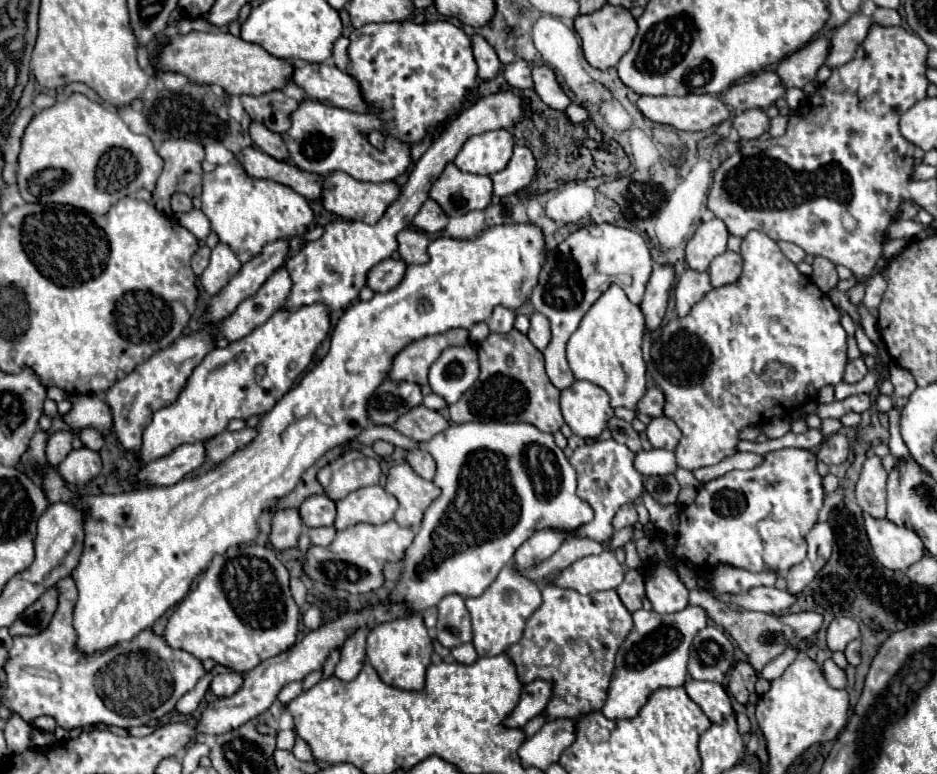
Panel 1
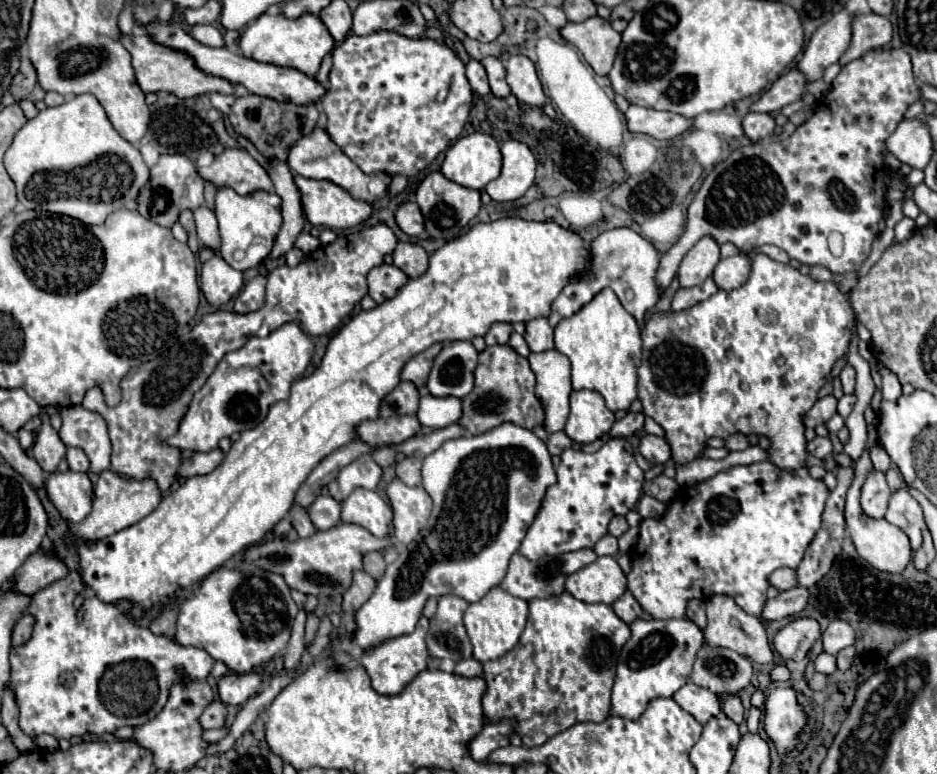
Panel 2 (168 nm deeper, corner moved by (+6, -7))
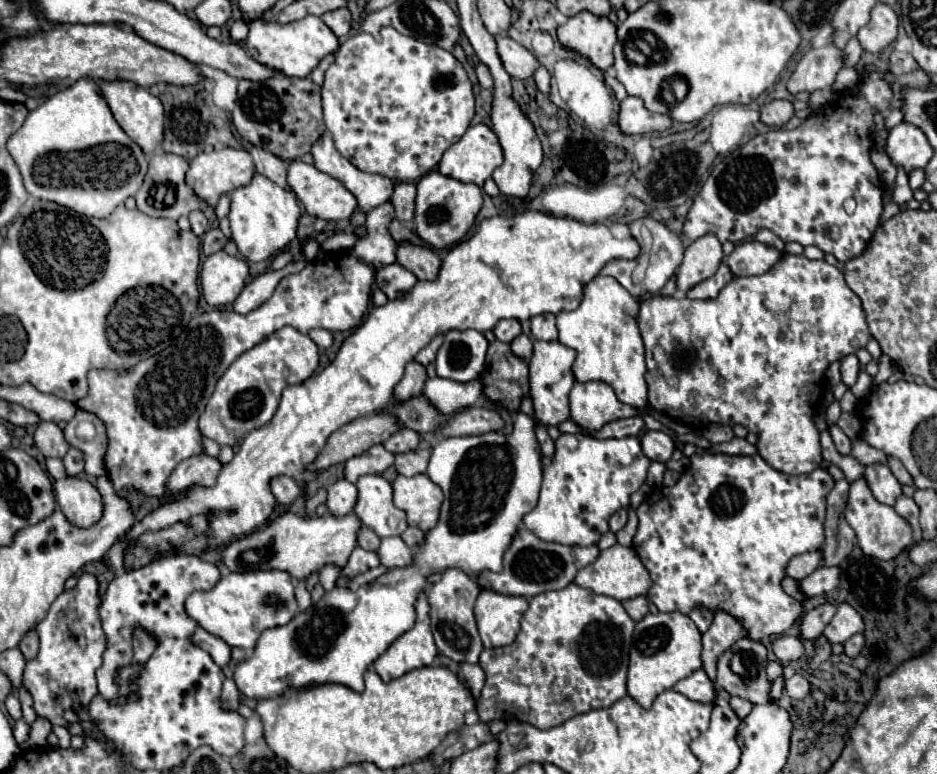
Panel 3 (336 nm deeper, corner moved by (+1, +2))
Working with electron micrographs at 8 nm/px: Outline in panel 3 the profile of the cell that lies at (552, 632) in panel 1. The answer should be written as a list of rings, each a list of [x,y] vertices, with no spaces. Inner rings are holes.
[[[575,582],[561,590],[533,596],[529,602],[529,610],[523,614],[521,632],[515,642],[511,646],[483,650],[481,654],[479,664],[485,670],[487,680],[477,700],[479,718],[483,722],[519,720],[539,730],[549,730],[577,714],[597,708],[609,708],[627,694],[625,680],[633,628],[635,622],[629,618],[621,602],[585,590]]]

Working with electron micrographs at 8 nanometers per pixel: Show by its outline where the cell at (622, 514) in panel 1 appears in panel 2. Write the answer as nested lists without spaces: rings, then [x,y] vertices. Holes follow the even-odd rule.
[[[614,517],[614,519],[610,521],[610,525],[608,525],[608,533],[614,535],[614,537],[620,537],[620,535],[626,533],[626,531],[628,531],[628,523],[626,523],[624,517]]]

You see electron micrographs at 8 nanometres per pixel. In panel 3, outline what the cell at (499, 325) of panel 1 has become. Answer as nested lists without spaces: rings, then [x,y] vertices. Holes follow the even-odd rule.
[[[499,320],[497,326],[493,328],[493,334],[501,342],[511,342],[515,336],[521,334],[521,324],[519,320]]]

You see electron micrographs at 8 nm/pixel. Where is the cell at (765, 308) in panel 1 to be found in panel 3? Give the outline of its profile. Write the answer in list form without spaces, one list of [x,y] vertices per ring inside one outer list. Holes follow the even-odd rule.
[[[783,254],[781,260],[767,270],[761,276],[747,276],[747,278],[733,278],[715,300],[675,300],[669,296],[655,296],[641,302],[639,310],[639,330],[645,342],[645,354],[647,354],[647,374],[645,382],[649,386],[649,406],[677,418],[691,426],[705,426],[705,424],[717,424],[727,422],[729,426],[741,424],[749,432],[755,432],[759,436],[757,450],[767,464],[771,464],[775,470],[785,474],[807,474],[813,472],[821,464],[821,446],[819,446],[819,430],[813,422],[813,408],[817,406],[821,392],[823,392],[823,374],[827,366],[835,360],[843,360],[847,354],[855,354],[859,348],[865,348],[869,340],[869,328],[865,322],[865,312],[861,308],[859,296],[847,286],[843,272],[837,266],[827,264],[825,260],[809,260],[805,256],[793,256]]]

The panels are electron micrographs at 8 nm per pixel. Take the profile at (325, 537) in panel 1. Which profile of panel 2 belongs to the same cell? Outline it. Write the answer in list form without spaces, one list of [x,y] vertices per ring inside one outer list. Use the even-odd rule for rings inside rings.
[[[294,505],[288,513],[288,521],[292,523],[292,527],[298,531],[300,537],[310,537],[314,533],[314,525],[306,513],[306,509],[302,509],[300,505]]]

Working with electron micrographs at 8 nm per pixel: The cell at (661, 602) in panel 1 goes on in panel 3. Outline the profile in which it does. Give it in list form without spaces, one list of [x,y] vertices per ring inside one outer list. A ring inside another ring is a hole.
[[[697,452],[691,456],[691,464],[689,468],[683,472],[683,476],[677,480],[675,486],[667,488],[655,488],[645,502],[641,502],[641,506],[637,508],[637,516],[639,516],[639,526],[637,526],[637,534],[633,538],[633,550],[637,552],[637,556],[641,558],[641,562],[645,564],[645,568],[649,570],[651,576],[651,588],[647,592],[647,600],[653,602],[659,612],[683,612],[689,614],[691,608],[695,608],[695,604],[703,604],[709,610],[725,610],[731,616],[735,616],[737,620],[743,622],[743,626],[749,630],[749,638],[751,640],[763,640],[769,636],[781,636],[785,634],[785,630],[789,630],[793,626],[793,622],[801,616],[801,604],[787,596],[781,588],[781,580],[785,576],[785,564],[797,556],[797,554],[805,554],[805,552],[815,552],[823,546],[823,522],[825,522],[825,498],[831,492],[835,480],[833,476],[823,470],[823,468],[815,468],[811,474],[801,474],[801,476],[789,476],[783,474],[775,468],[771,468],[759,454],[753,456],[729,456],[729,454],[707,454],[707,452]]]

